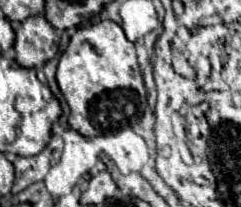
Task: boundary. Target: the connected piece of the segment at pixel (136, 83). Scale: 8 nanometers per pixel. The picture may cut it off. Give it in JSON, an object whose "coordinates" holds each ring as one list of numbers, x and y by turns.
{"coordinates":[[99,20,95,24,77,28,77,32,69,40,67,50,59,58,57,84,71,110,69,120,67,120,69,128,79,132,81,136,91,138,91,136,113,134,117,130,131,128,147,108,147,90,145,90,143,76,141,76,141,70,137,64,135,46,125,38,123,28,111,20]]}

